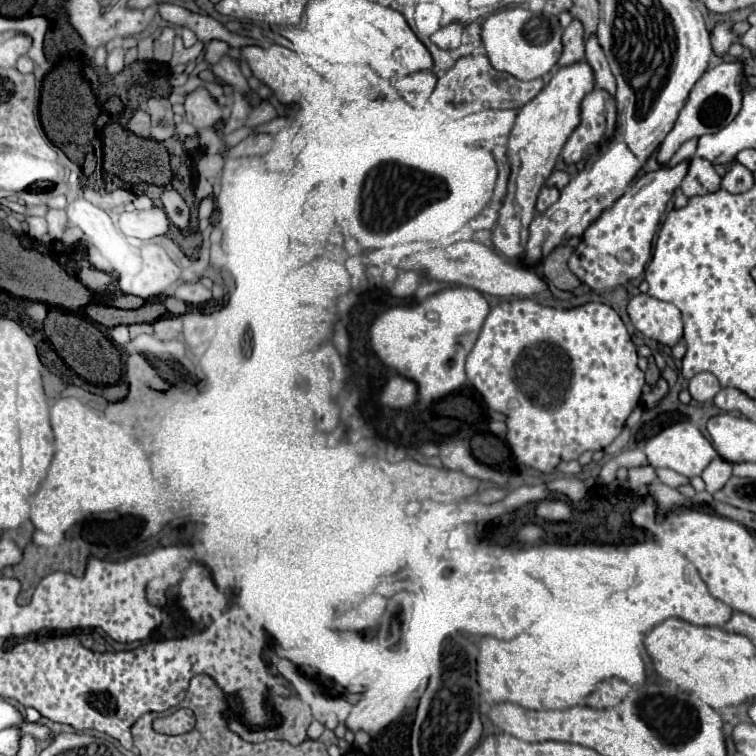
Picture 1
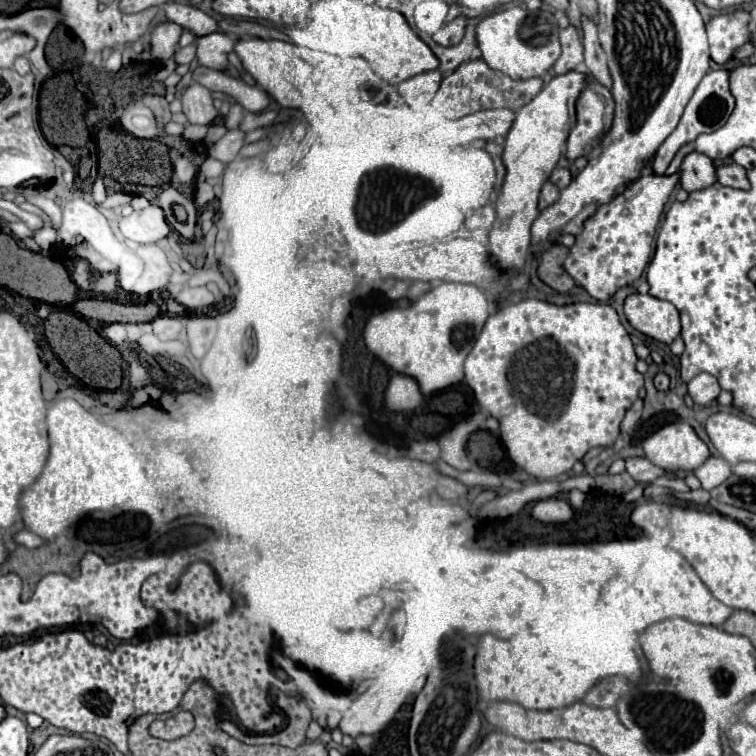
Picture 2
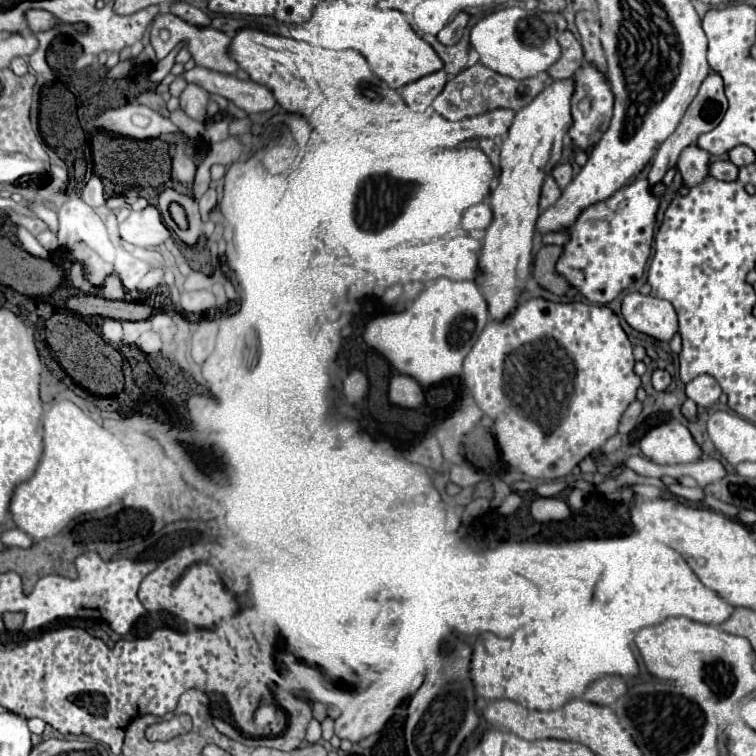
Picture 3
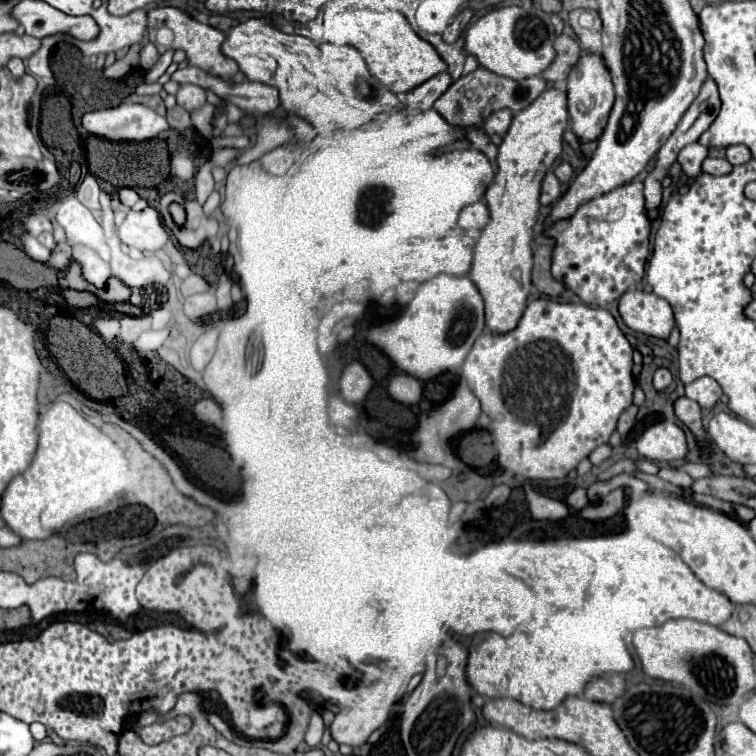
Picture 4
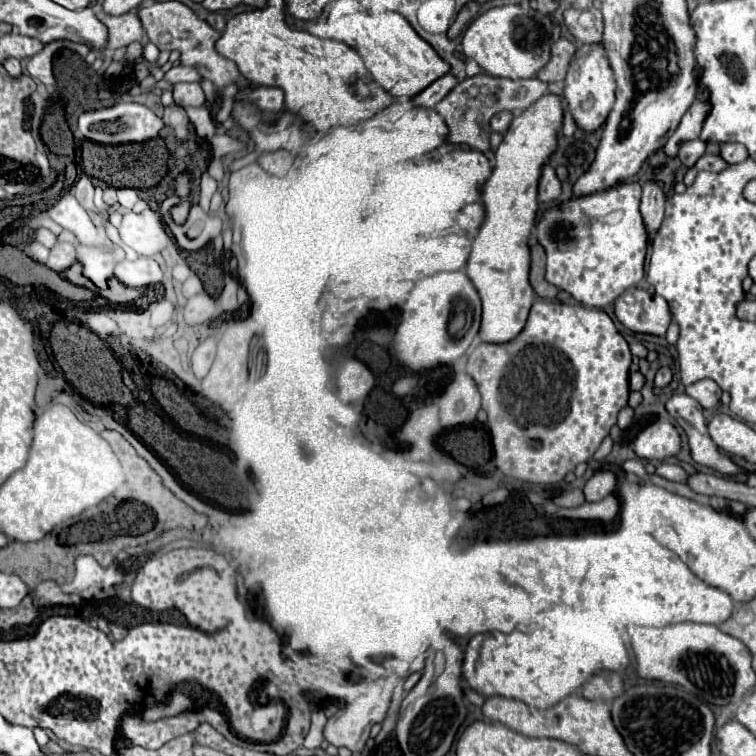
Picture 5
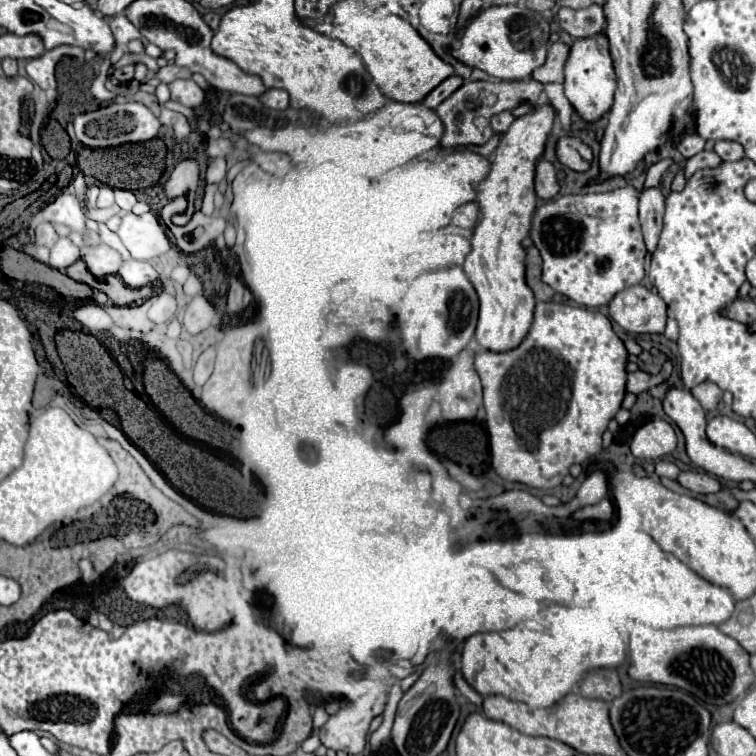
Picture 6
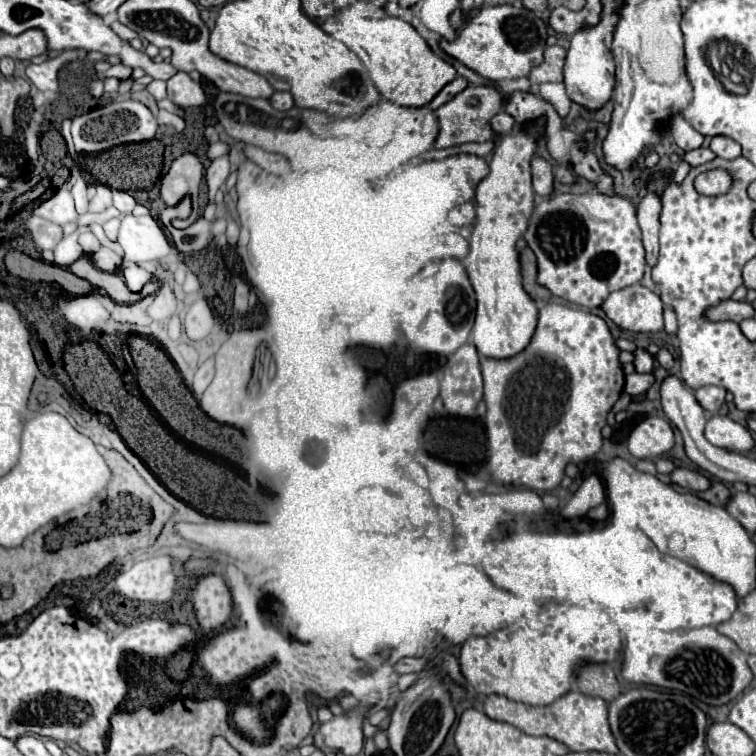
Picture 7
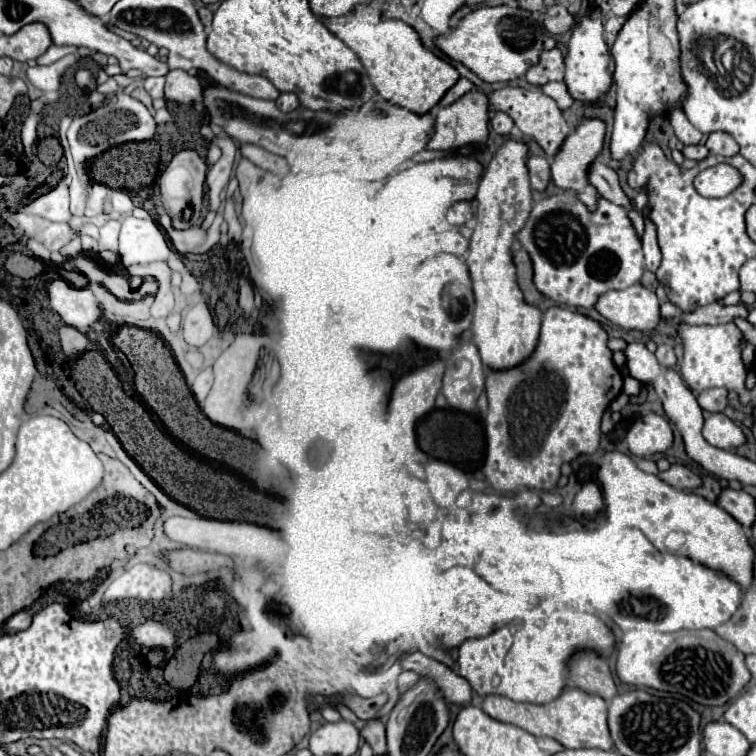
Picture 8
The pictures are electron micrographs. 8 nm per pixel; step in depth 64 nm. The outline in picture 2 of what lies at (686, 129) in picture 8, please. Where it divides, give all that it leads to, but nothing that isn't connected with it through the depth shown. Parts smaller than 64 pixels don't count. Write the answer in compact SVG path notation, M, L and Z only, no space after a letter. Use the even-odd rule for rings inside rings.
M692 152L684 158L680 166L680 184L686 192L696 192L712 186L716 182L716 168L714 162L698 152Z

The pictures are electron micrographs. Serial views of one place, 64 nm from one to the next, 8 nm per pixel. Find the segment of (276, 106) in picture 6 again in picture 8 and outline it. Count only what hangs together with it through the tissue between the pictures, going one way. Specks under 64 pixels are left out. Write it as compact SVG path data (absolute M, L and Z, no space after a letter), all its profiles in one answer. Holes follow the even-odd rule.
M284 92L284 94L280 94L280 96L276 98L276 106L278 106L282 112L294 110L294 108L298 108L298 98L296 98L296 94L292 94L292 92Z

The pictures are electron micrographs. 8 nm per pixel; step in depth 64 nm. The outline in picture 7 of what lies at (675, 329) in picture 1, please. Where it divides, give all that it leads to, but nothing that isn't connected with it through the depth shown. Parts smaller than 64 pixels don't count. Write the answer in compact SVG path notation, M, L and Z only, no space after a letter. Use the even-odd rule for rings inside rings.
M642 284L612 292L602 304L606 316L630 332L660 332L664 330L662 300L656 292Z

